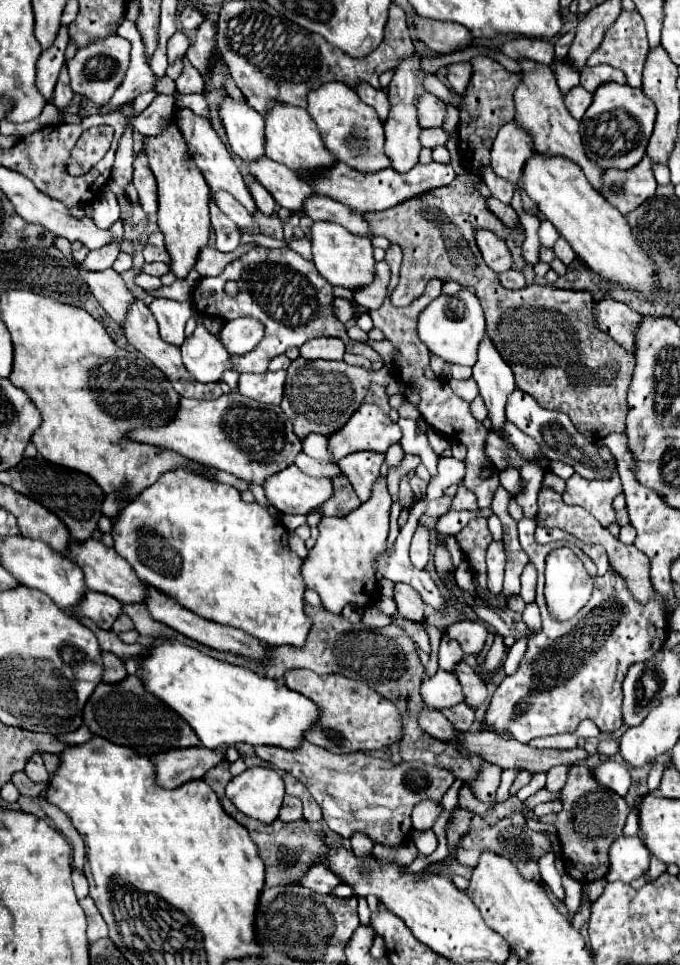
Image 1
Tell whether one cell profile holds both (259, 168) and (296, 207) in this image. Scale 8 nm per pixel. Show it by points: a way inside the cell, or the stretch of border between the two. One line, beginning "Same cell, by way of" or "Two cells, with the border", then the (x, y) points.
Same cell, by way of (297, 195)

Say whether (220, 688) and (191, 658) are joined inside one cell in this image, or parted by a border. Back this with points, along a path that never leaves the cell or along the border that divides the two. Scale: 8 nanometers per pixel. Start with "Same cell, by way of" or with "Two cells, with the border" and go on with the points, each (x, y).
Same cell, by way of (204, 672)

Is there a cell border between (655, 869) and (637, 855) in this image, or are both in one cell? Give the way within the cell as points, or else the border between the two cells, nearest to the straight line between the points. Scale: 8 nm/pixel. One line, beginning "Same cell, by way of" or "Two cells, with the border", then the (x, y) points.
Two cells, with the border (631, 884), (635, 879), (645, 874), (645, 871), (649, 868), (652, 856)

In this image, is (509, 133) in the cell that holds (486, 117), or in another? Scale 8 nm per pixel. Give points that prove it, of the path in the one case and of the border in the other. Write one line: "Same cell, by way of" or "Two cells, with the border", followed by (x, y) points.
Two cells, with the border (513, 183), (499, 177), (493, 171), (493, 168), (490, 166), (490, 154), (499, 129), (505, 123), (515, 120)

